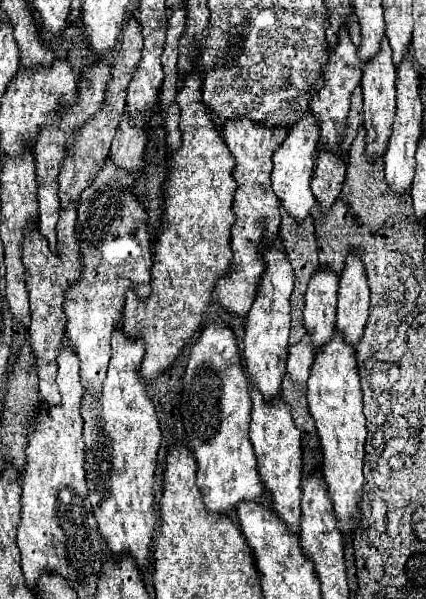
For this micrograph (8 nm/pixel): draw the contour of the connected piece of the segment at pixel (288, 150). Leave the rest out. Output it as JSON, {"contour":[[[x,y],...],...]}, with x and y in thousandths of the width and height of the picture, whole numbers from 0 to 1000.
{"contour":[[[716,189],[702,202],[692,202],[683,209],[669,235],[641,255],[641,285],[636,285],[641,319],[655,329],[655,336],[664,339],[664,346],[692,366],[716,366],[725,359],[730,346],[739,342],[739,329],[725,316],[725,306],[735,295],[735,279],[739,279],[735,259],[744,252],[744,239],[749,239],[749,205],[735,189]]]}

